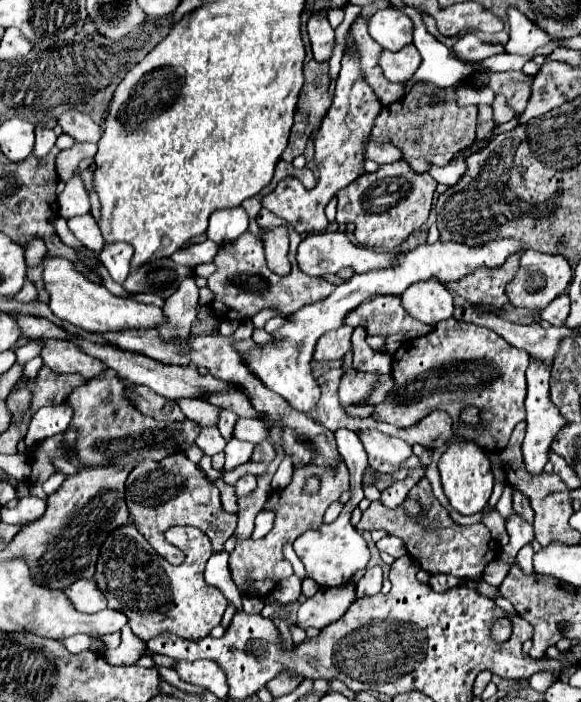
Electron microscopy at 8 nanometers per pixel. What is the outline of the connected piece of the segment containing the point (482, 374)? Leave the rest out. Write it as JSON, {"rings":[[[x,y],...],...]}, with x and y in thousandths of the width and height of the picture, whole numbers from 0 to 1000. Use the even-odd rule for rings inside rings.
{"rings":[[[762,456],[728,481],[694,487],[676,507],[680,556],[652,575],[642,595],[666,598],[687,610],[711,607],[745,584],[766,584],[780,598],[787,621],[818,627],[842,644],[873,635],[886,604],[904,598],[904,527],[910,504],[873,490],[855,473],[797,456]],[[814,578],[824,584],[824,604],[793,601],[793,587]]]}

